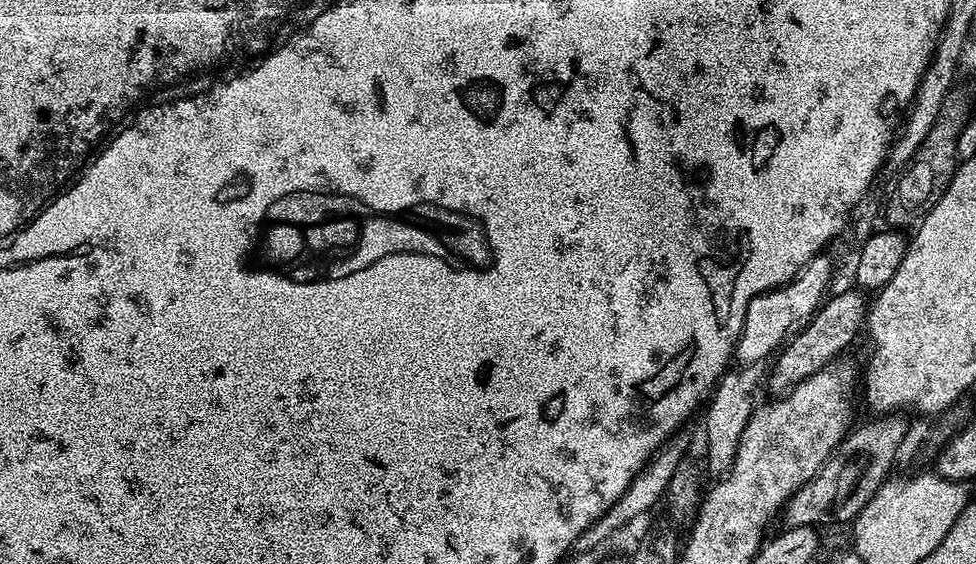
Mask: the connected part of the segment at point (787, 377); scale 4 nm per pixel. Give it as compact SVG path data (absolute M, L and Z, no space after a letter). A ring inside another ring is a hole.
M852 288L846 289L845 292L834 292L811 313L807 323L779 349L775 357L776 365L772 368L772 388L776 391L773 393L783 393L798 381L805 380L807 376L817 372L819 368L824 368L835 357L832 356L835 352L842 351L851 342L852 335L859 328L861 331L866 320L866 300L864 304L863 294Z

